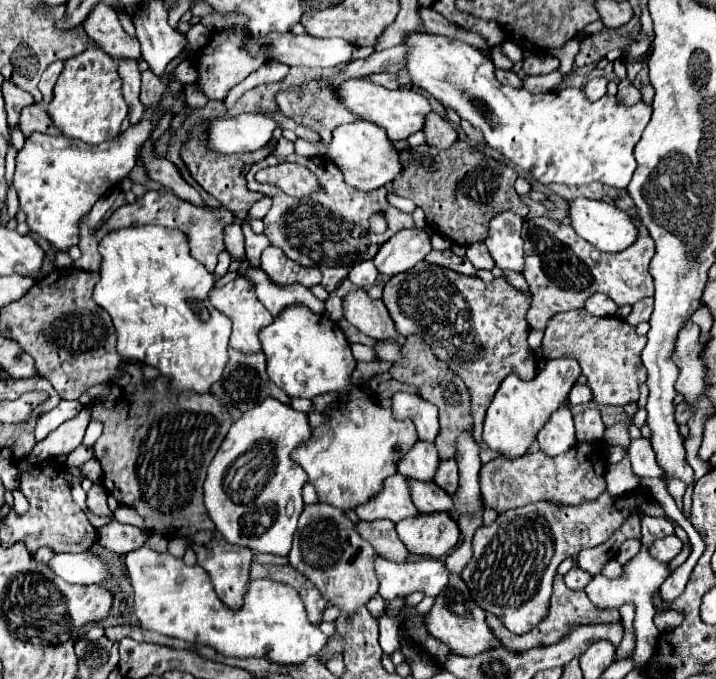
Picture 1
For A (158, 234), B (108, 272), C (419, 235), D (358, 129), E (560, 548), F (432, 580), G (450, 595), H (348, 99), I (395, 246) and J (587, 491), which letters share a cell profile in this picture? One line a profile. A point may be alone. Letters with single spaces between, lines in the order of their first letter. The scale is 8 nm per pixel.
A B
C I
D
E
F
G
H
J

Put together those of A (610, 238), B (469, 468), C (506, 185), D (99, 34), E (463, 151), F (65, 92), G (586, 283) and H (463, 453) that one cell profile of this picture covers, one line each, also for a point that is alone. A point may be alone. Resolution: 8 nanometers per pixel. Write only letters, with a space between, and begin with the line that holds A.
A
B H
C E
D
F
G

